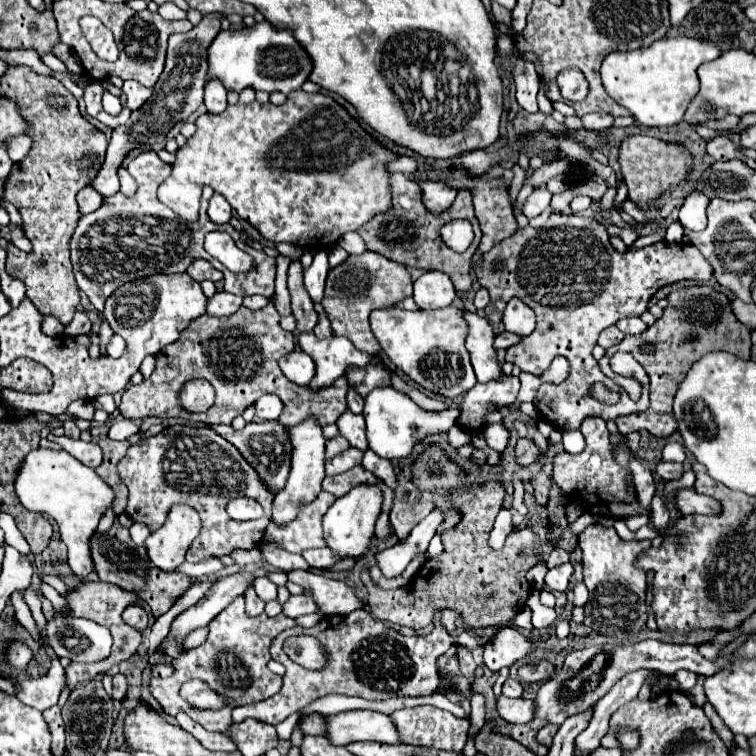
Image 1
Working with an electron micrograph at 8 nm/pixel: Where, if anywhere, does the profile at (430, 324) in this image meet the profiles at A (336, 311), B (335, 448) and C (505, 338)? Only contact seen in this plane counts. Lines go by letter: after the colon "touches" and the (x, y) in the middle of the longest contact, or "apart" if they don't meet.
A: touches (371, 328)
B: apart
C: apart

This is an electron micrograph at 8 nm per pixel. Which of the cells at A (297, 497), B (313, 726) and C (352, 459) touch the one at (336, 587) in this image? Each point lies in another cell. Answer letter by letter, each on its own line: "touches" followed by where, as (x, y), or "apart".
A: apart
B: apart
C: apart

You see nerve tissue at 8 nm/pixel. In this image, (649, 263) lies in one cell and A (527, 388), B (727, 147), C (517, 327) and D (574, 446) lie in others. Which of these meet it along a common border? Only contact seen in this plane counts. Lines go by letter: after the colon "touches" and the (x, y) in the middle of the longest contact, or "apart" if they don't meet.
A: touches (531, 373)
B: apart
C: touches (534, 315)
D: touches (570, 429)

